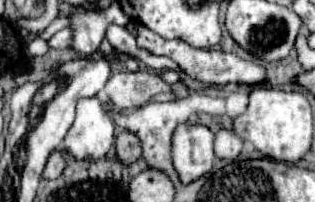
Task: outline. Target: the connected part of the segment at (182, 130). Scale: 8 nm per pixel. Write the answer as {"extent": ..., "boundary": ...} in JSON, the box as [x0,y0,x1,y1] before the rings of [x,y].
{"extent":[172,122,214,184],"boundary":[[[200,122],[176,126],[172,134],[172,162],[184,184],[194,182],[212,168],[214,132]]]}

